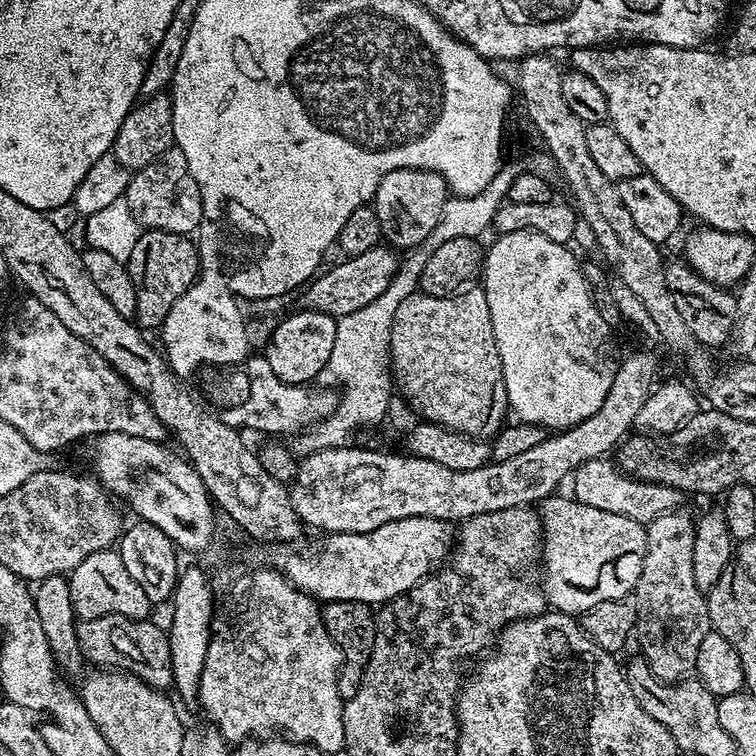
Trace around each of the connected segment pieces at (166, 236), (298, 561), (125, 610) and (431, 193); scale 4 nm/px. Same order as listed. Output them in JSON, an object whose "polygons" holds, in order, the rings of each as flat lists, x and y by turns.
{"polygons":[[[153,228,141,231,138,242,134,242,134,254,130,254,126,263,130,278,133,279,134,290,137,292,137,308,134,320,144,330,149,330,148,328,156,330,161,327,167,314,170,313,170,308,174,306,178,298,182,297,182,294,186,294,188,288,195,283,197,276,202,271,200,249,197,241,191,235,183,236]],[[402,518,378,526,378,530,369,532,334,532,324,534,313,544,280,542,272,552,271,567,283,572,297,588,318,602,330,600,349,600,362,602,369,606,379,606,406,594,429,572,436,571,447,561,454,547,454,528,447,520,438,518]],[[104,548,98,554,90,554,70,573,68,578,73,609,80,620,93,620,106,614,122,614,131,620,142,620,149,615,150,605,146,593,122,563,119,551]],[[399,168,386,174,374,197,374,207,382,226,383,239,396,250,417,248,437,225,442,217,442,208,449,197,448,183,436,172]]]}

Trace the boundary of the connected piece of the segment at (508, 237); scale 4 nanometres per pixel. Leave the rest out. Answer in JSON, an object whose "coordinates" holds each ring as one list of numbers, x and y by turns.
{"coordinates":[[514,230,501,232,495,237,497,240,492,245,487,245,484,262,482,265,482,287,486,294,486,306,490,306,490,322,494,326,494,338,498,346,498,354,502,358,502,374,506,382,508,407,514,413,515,419,526,424,537,424,549,430,563,430,581,424,590,414,598,414,602,402,606,402,606,394,610,394,610,386,614,386,614,374,618,363,616,356,616,340,614,329,606,325,604,319,595,306,592,297,593,285,588,284,580,264,576,261,577,253,567,244,550,242,546,234,538,234,530,230]]}

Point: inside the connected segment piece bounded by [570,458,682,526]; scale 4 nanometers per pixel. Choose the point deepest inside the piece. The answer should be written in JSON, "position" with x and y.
{"position":[600,483]}

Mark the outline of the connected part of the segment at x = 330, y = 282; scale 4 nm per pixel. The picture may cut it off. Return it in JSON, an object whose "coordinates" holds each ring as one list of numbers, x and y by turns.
{"coordinates":[[377,246,366,250,366,254,358,254,341,259,341,264,336,264,332,269,321,271,307,285,308,293,304,296,304,304,313,308,316,312,325,312,334,317,353,314,362,306,369,305,378,298,394,278,398,267,398,256,391,247]]}

